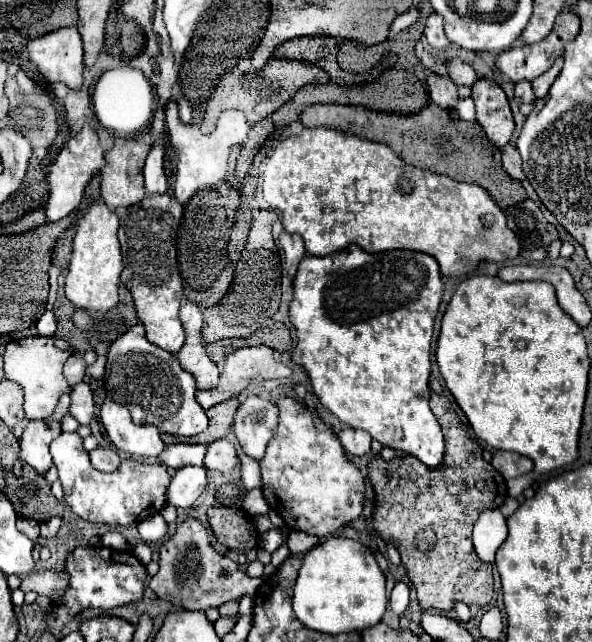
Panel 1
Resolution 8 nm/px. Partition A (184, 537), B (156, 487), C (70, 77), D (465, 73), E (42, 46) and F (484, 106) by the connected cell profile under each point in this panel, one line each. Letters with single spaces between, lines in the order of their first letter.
A
B
C E
D
F

